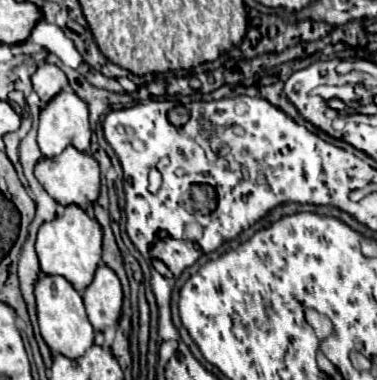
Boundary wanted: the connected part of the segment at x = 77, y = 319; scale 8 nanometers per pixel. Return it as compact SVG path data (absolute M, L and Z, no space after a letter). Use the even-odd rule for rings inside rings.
M40 275L36 281L36 307L38 307L38 323L40 335L50 347L52 353L78 359L94 345L94 329L86 317L82 295L62 277L48 277Z

